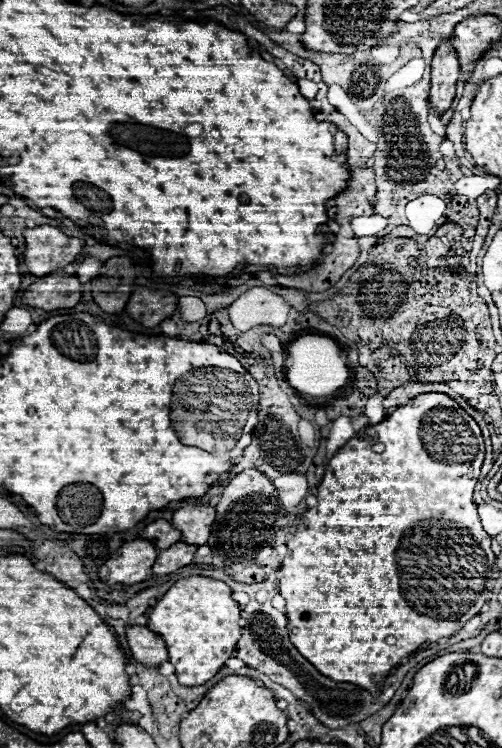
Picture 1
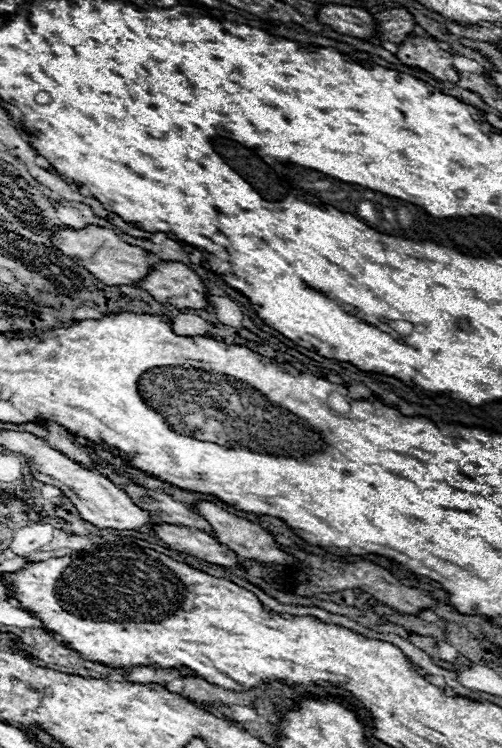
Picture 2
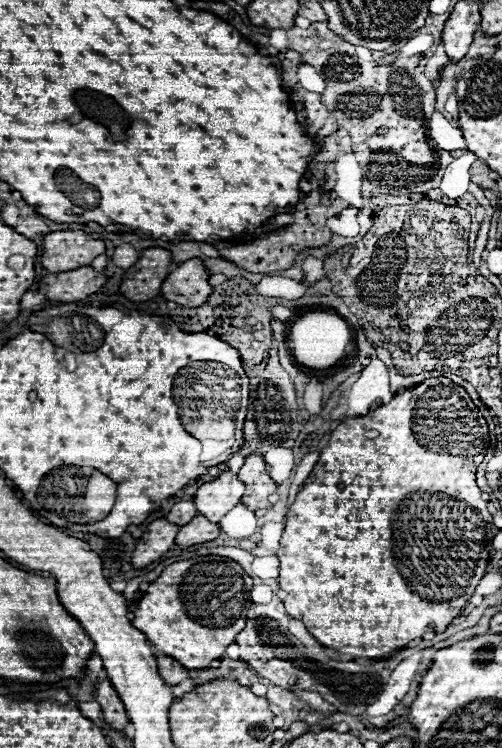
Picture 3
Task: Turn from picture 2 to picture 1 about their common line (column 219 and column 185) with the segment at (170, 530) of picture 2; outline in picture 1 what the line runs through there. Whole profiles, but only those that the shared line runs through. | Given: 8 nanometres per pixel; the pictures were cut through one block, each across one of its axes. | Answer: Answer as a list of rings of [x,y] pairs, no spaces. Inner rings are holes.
[[[176,542],[176,544],[172,544],[168,550],[160,550],[160,554],[158,554],[158,558],[156,558],[156,564],[152,566],[152,572],[158,574],[158,576],[176,572],[178,568],[182,568],[182,566],[186,566],[186,564],[192,562],[196,550],[198,550],[198,548],[196,548],[194,544]]]

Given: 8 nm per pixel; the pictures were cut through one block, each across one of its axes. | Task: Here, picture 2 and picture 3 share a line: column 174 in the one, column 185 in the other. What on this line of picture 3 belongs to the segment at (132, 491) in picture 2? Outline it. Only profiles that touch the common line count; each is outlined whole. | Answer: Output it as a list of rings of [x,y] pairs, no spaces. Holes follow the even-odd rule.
[[[182,500],[182,502],[176,502],[172,506],[172,510],[166,514],[166,520],[176,524],[176,526],[184,526],[188,520],[192,520],[196,516],[196,506],[192,500]]]

